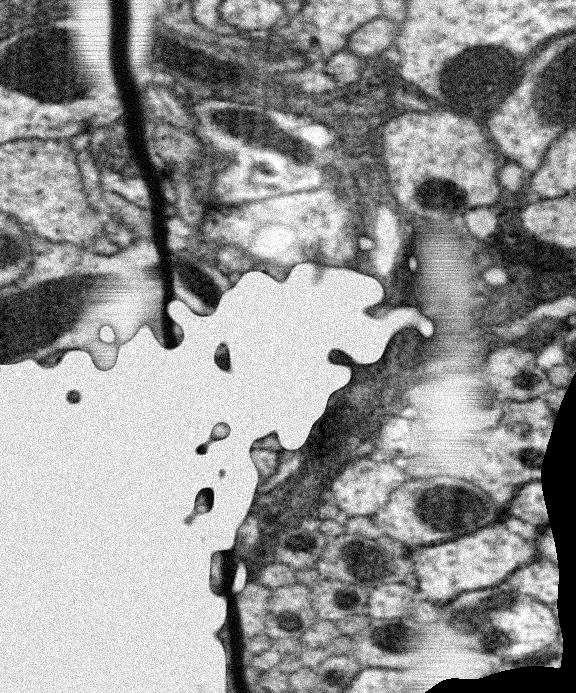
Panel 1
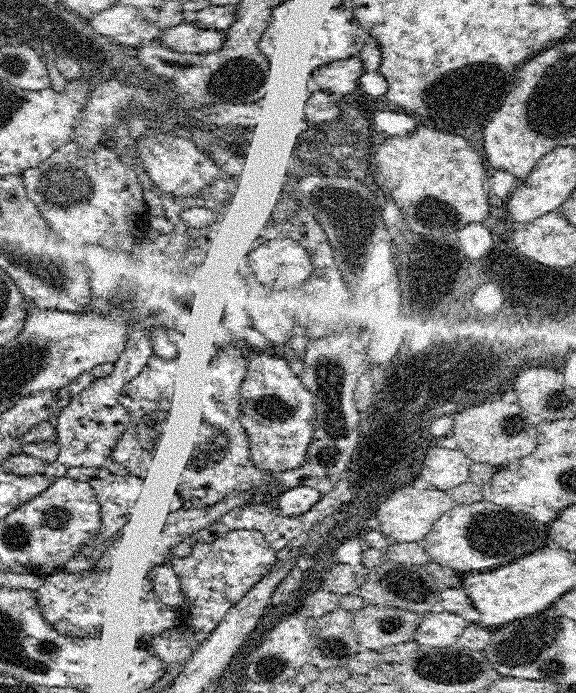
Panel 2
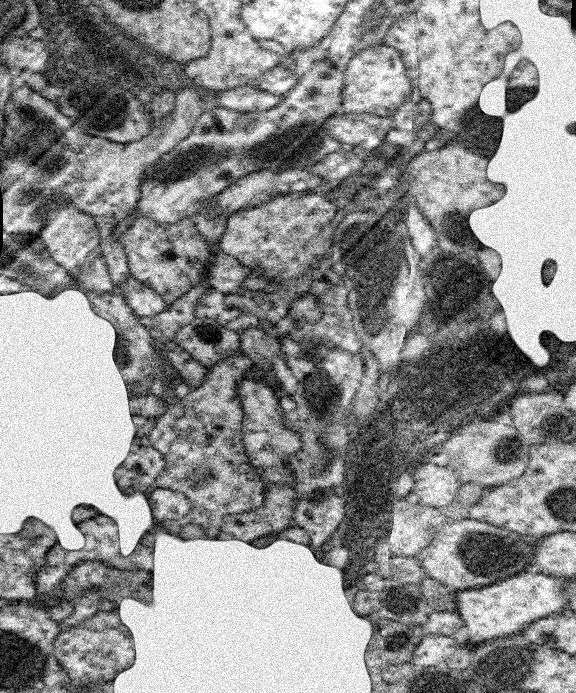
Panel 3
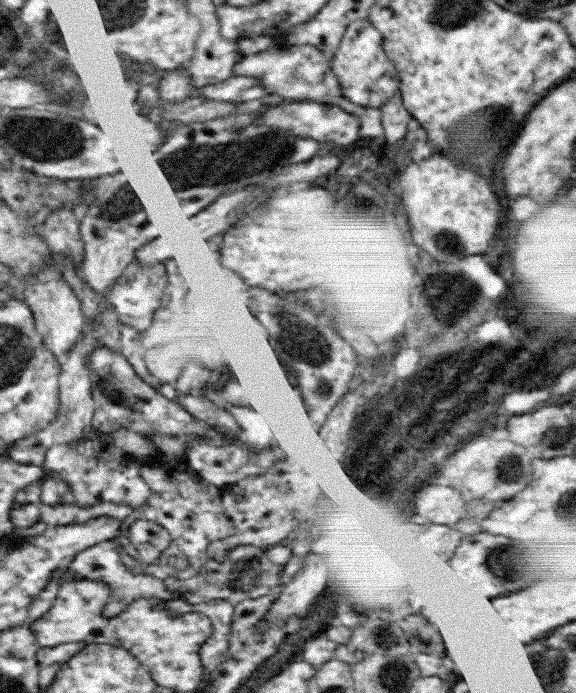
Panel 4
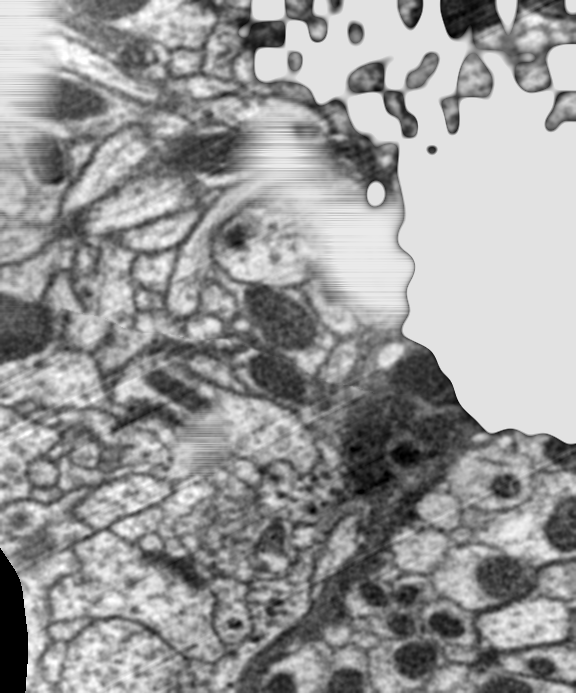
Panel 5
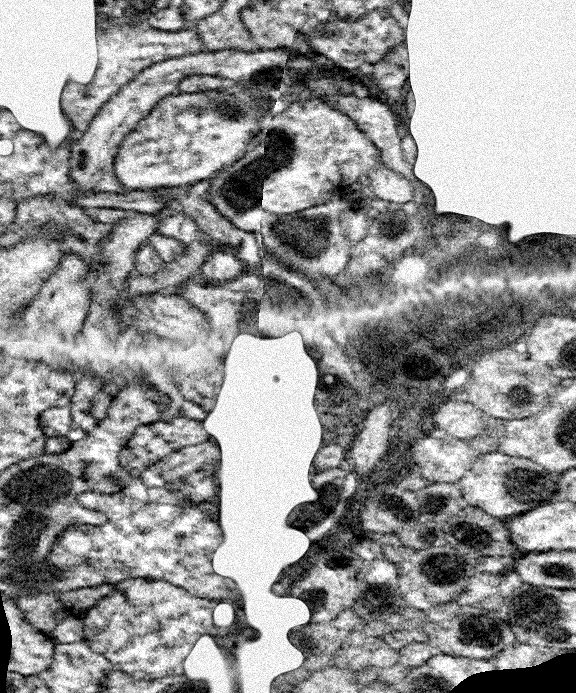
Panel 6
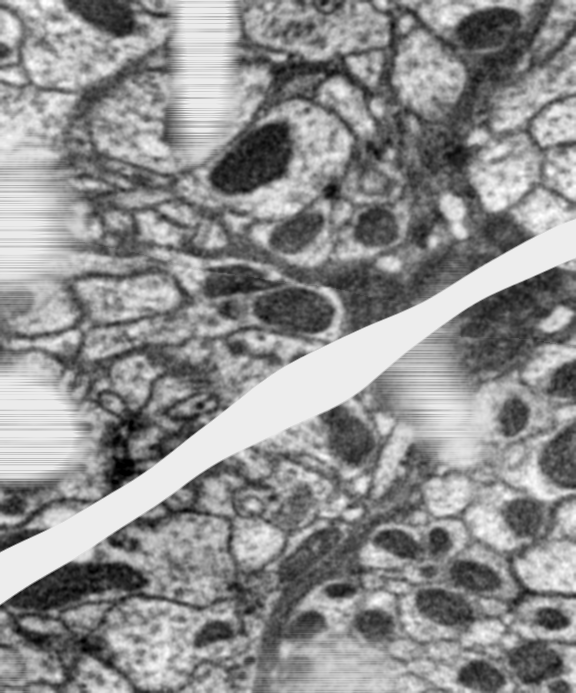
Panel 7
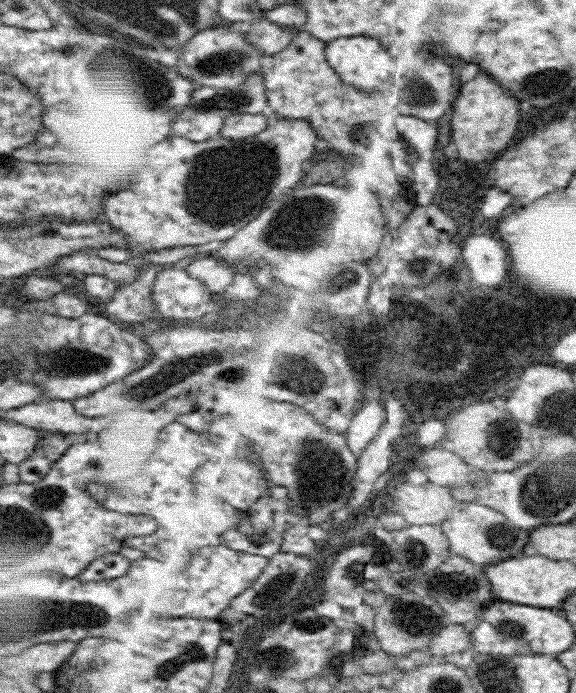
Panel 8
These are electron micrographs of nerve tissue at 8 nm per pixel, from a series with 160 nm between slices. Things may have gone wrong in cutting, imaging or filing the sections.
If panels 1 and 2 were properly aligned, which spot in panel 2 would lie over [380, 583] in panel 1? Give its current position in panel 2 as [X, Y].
[425, 612]

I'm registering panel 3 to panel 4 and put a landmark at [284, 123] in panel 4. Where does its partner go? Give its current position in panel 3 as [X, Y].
[297, 125]

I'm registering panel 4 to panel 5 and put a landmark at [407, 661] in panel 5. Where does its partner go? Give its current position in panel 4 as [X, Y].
[390, 672]

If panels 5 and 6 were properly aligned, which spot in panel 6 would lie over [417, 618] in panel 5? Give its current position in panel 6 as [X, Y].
[443, 531]

